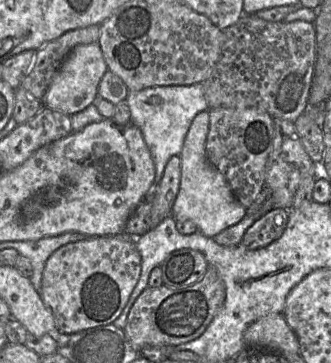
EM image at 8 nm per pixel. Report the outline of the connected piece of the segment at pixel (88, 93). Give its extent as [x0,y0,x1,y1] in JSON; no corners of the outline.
[42,43,107,116]

